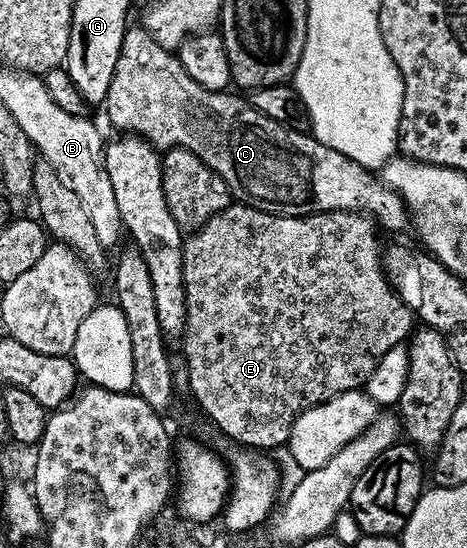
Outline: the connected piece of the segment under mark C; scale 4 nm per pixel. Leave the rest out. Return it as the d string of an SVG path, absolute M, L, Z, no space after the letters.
M135 24L127 29L124 36L124 44L116 60L116 72L112 76L112 84L108 84L104 109L107 120L118 132L144 138L159 152L179 146L200 156L200 160L204 160L204 164L208 164L208 168L212 168L212 172L228 184L230 197L235 203L289 218L303 218L306 214L323 214L329 210L347 210L375 219L383 231L402 230L405 226L407 229L406 203L395 190L386 186L377 173L328 148L323 142L317 142L309 132L301 134L301 129L268 120L268 116L264 116L264 112L256 112L254 105L241 93L230 93L209 90L196 84L196 80L184 72L184 64L175 51L162 48L152 40L146 29Z

